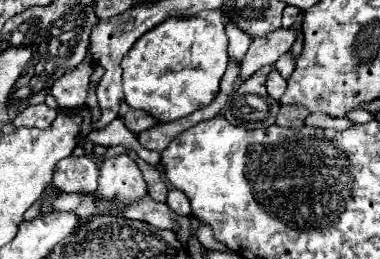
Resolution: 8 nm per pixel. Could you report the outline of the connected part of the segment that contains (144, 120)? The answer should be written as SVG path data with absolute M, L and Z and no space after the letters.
M122 101L122 109L120 109L120 113L118 113L120 117L124 117L124 125L134 133L134 135L138 135L140 131L146 131L146 129L150 129L150 127L154 127L158 121L154 119L154 117L150 117L146 111L134 111L134 109L130 109L124 101Z

